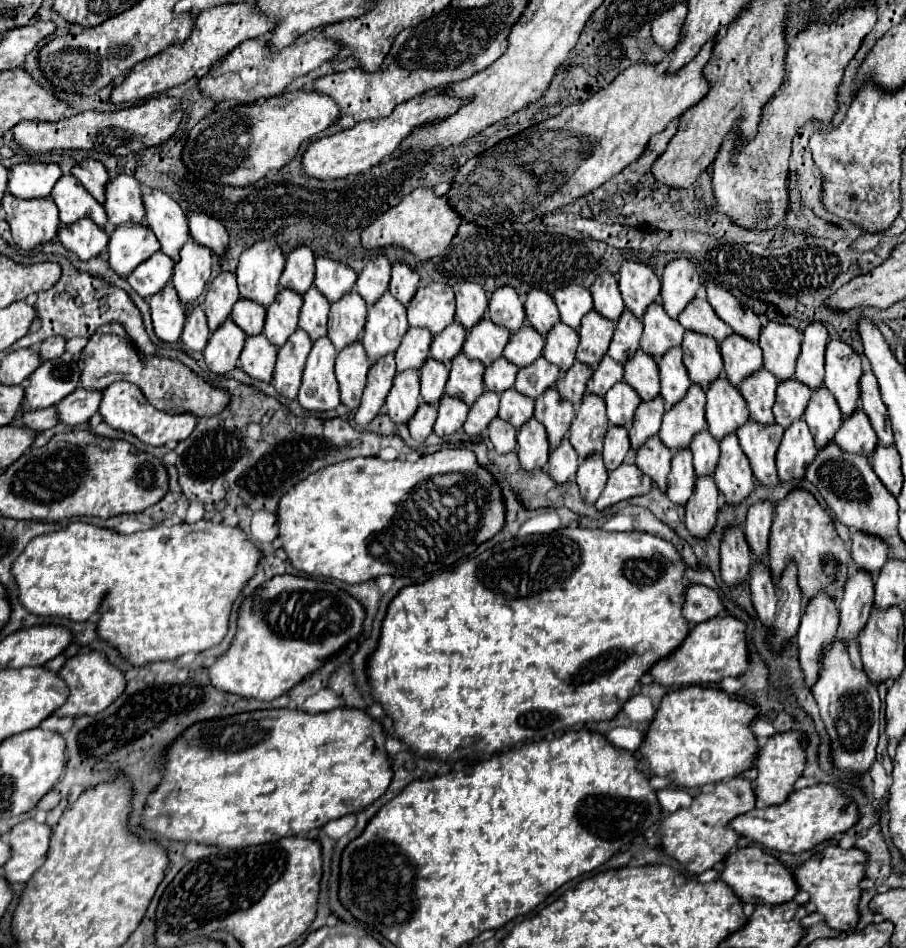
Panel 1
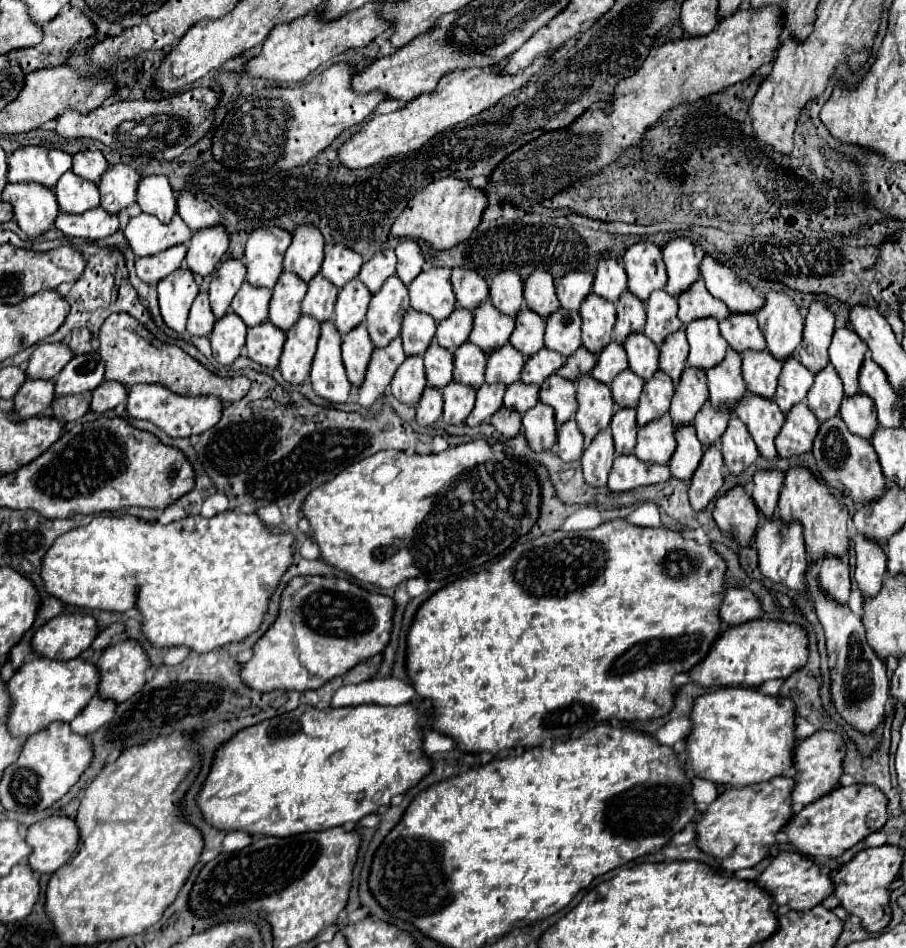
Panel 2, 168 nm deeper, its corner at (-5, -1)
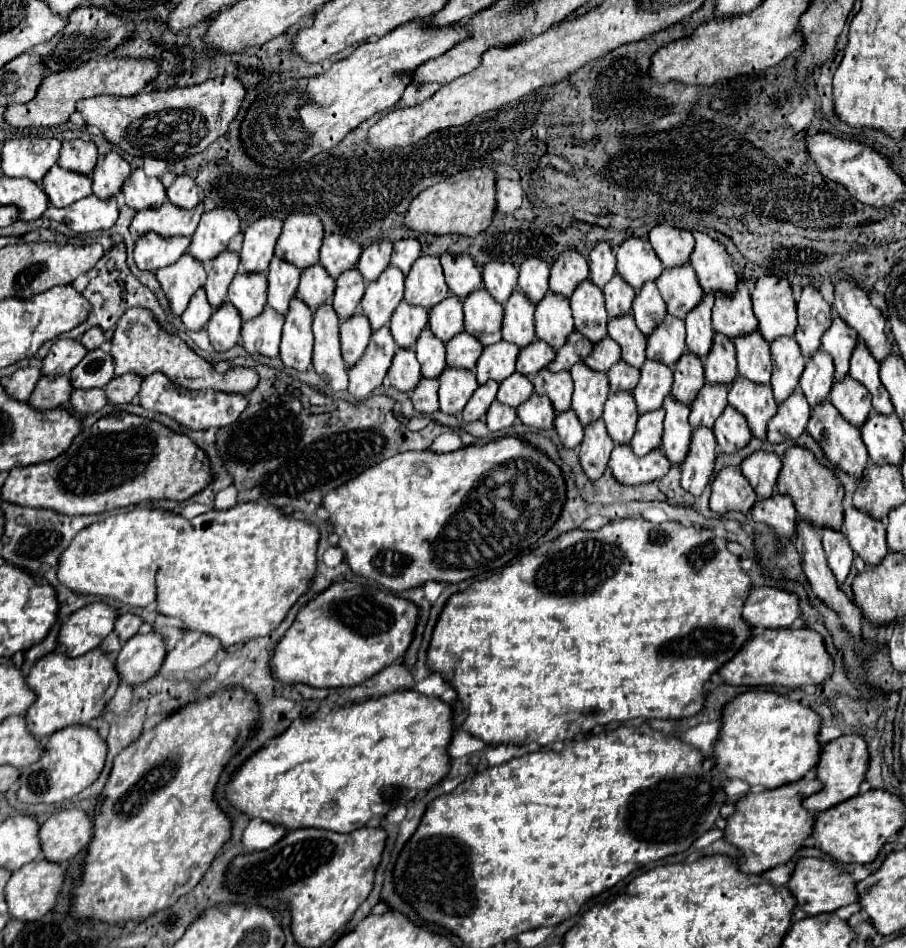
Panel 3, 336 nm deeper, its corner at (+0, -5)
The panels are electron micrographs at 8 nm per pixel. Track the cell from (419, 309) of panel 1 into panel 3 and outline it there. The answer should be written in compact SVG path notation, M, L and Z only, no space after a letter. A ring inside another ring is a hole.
M421 255L405 277L405 301L425 309L437 305L449 295L437 255Z

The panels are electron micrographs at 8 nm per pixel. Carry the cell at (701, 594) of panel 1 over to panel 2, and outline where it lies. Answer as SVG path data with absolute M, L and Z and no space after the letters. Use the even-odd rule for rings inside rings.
M726 589L718 609L720 621L726 625L740 625L762 615L760 601L748 589Z

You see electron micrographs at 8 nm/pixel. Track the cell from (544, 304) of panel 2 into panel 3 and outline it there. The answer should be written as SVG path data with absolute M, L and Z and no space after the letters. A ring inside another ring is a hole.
M525 259L519 267L519 289L531 303L541 301L549 291L549 265L543 263L543 259Z

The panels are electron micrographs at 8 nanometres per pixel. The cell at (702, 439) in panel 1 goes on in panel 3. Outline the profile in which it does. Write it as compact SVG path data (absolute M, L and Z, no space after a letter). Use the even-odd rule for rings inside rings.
M717 383L717 385L703 385L703 391L699 391L699 395L695 397L695 403L691 405L691 415L689 415L689 423L691 427L713 427L715 419L723 413L723 409L727 407L727 385L725 383Z

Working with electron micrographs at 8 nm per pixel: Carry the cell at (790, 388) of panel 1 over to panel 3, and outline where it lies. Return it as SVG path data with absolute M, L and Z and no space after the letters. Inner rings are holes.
M793 337L775 339L775 343L771 343L771 359L773 359L771 385L775 401L783 403L783 399L787 399L797 389L799 375L803 373L807 361Z

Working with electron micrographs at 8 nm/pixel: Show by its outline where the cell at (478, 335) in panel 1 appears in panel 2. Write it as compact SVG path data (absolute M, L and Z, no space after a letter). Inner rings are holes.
M486 299L474 309L474 329L470 333L470 341L480 347L486 355L506 345L512 331L514 319L496 311L490 299Z

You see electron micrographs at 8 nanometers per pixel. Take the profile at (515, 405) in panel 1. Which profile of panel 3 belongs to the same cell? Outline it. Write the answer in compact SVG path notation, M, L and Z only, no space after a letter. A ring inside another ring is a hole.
M513 373L509 375L501 385L499 385L499 393L497 393L497 399L501 403L505 401L511 401L507 403L509 407L519 407L527 397L533 395L533 383L529 381L529 377L525 375L519 375L519 373Z

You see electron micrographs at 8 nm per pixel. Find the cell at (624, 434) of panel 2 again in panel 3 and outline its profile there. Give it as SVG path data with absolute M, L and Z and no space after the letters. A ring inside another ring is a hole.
M609 393L605 411L603 411L603 421L615 443L631 441L637 419L639 419L639 413L631 393Z

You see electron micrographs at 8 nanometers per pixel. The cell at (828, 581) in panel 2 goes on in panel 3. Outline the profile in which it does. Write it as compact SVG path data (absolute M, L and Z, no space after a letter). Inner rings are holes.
M827 527L823 529L823 549L827 553L829 567L837 583L841 585L849 575L855 553L851 551L851 545L847 543L847 537L841 531L827 531Z

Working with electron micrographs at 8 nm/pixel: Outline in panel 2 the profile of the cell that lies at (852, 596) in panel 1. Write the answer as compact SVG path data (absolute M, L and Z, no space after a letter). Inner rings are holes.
M862 535L854 537L856 543L856 573L854 581L858 585L858 591L862 599L868 595L876 595L880 591L884 575L886 575L886 555L884 549L876 543L868 541Z

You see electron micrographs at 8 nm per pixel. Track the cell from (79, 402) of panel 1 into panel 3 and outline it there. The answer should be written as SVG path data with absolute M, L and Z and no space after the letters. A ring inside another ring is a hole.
M127 373L127 375L113 377L107 383L107 387L105 387L109 403L115 403L115 405L131 403L133 397L139 393L141 383L143 383L143 377L141 375L135 375L135 373Z

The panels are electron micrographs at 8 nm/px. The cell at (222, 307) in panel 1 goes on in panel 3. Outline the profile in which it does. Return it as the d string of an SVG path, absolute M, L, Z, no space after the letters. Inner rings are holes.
M225 249L213 259L213 267L207 273L205 281L205 291L213 307L219 307L227 301L227 287L235 277L237 269L239 269L239 255L235 251Z

